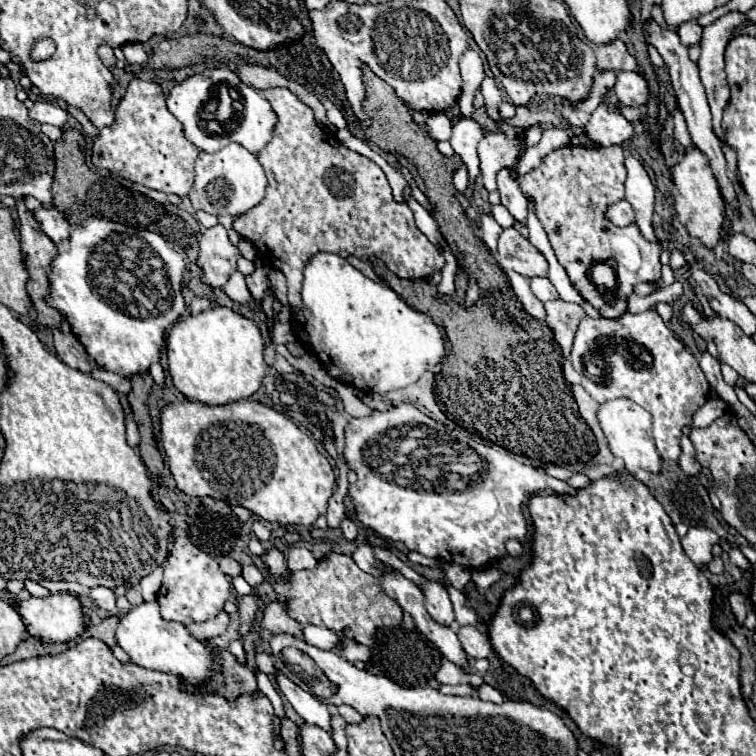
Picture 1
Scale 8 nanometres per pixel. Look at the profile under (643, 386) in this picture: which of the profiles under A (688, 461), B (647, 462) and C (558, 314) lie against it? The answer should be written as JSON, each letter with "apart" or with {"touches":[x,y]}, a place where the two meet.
{"A":{"touches":[680,447]},"B":{"touches":[648,412]},"C":{"touches":[574,336]}}

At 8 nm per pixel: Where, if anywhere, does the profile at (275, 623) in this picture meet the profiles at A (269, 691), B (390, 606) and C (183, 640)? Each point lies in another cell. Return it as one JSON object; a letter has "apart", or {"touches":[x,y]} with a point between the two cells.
{"A":"apart","B":{"touches":[289,614]},"C":"apart"}

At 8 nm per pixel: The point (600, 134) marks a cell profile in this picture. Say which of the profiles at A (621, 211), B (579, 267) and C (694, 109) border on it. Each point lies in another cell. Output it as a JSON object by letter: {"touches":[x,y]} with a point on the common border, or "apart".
{"A":"apart","B":{"touches":[610,145]},"C":"apart"}

